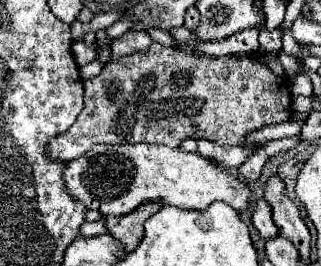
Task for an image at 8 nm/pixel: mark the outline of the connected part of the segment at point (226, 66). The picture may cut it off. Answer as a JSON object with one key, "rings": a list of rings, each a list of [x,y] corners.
{"rings":[[[151,43],[147,51],[123,55],[117,61],[105,63],[103,71],[83,81],[85,107],[69,131],[51,139],[45,147],[47,159],[61,163],[87,153],[97,143],[157,143],[179,147],[185,139],[207,139],[219,145],[241,145],[245,135],[267,125],[285,123],[291,119],[289,81],[269,69],[267,63],[253,59],[253,55],[225,55],[225,57],[193,57],[183,51]]]}

